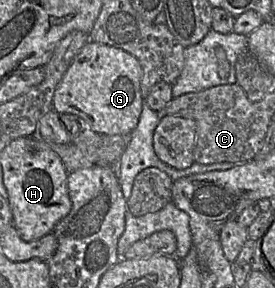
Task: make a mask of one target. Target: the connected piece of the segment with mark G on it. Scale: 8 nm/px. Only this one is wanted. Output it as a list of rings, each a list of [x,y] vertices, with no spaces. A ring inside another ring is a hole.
[[[89,41],[58,84],[53,109],[62,114],[77,115],[98,134],[129,136],[136,129],[143,110],[142,76],[142,66],[132,54],[114,46]]]

